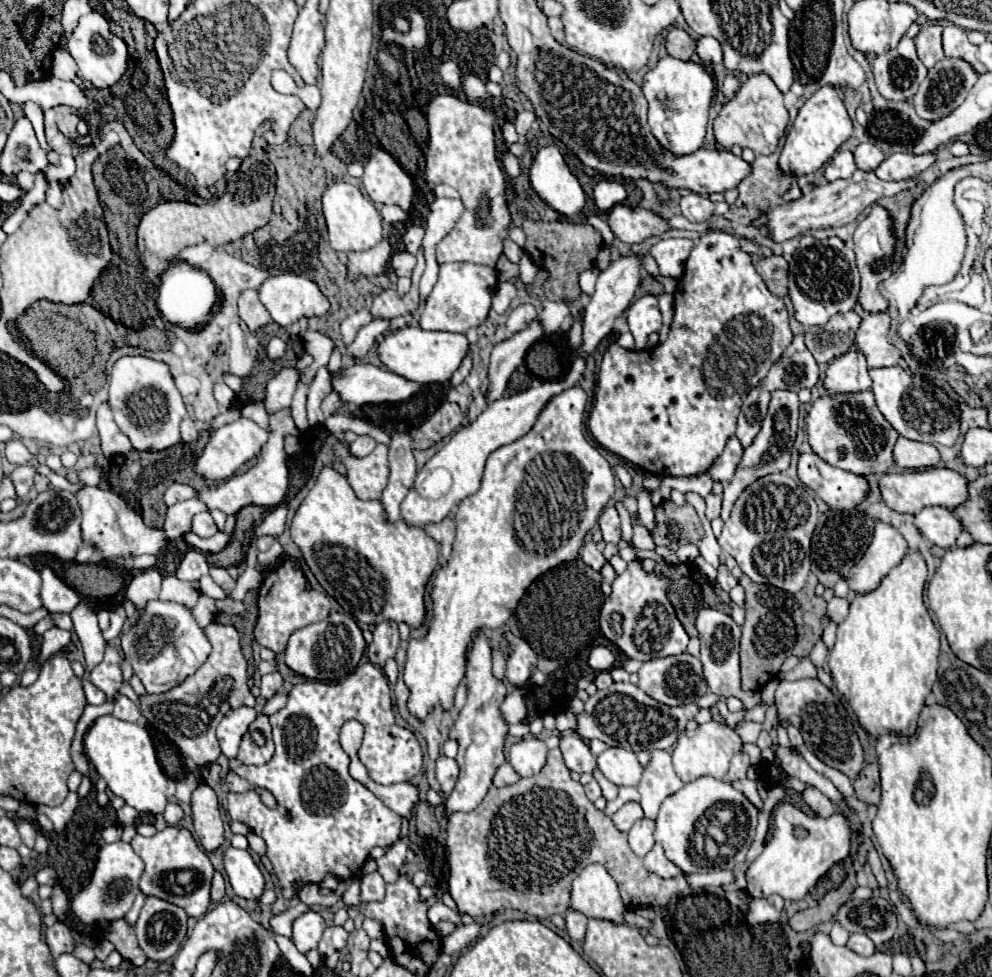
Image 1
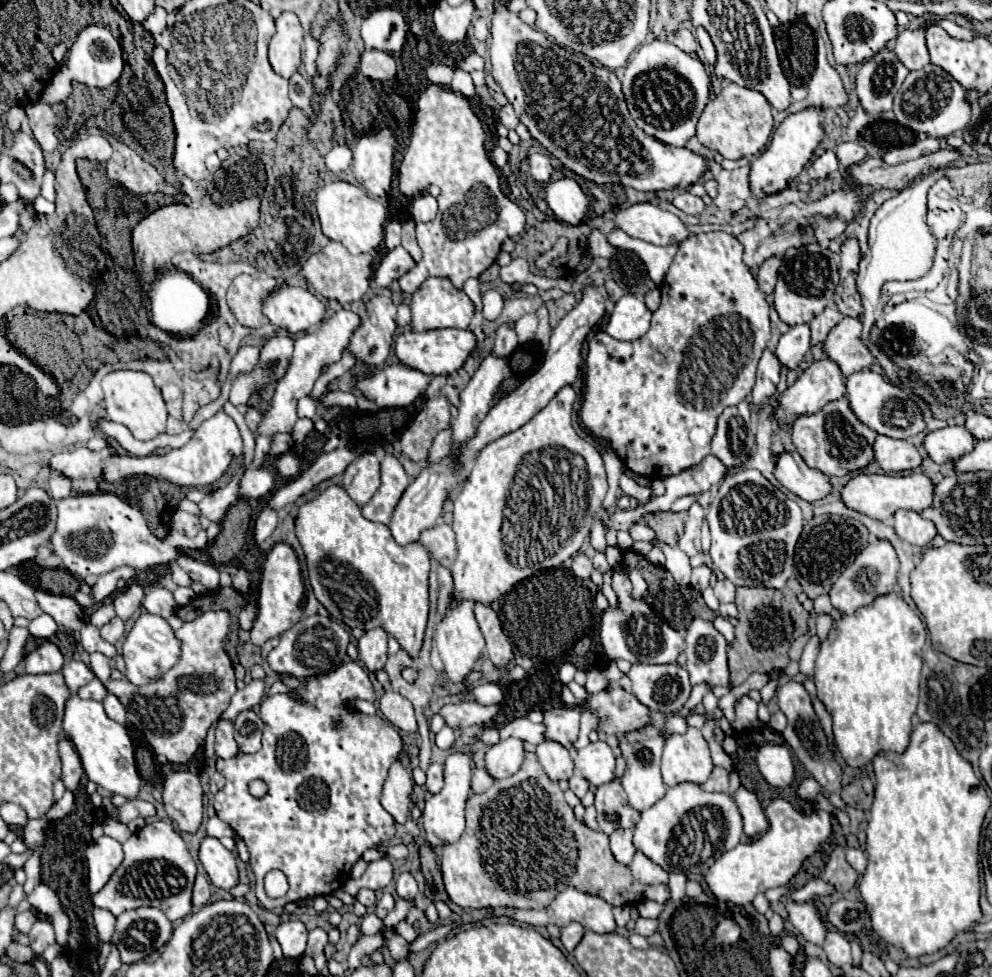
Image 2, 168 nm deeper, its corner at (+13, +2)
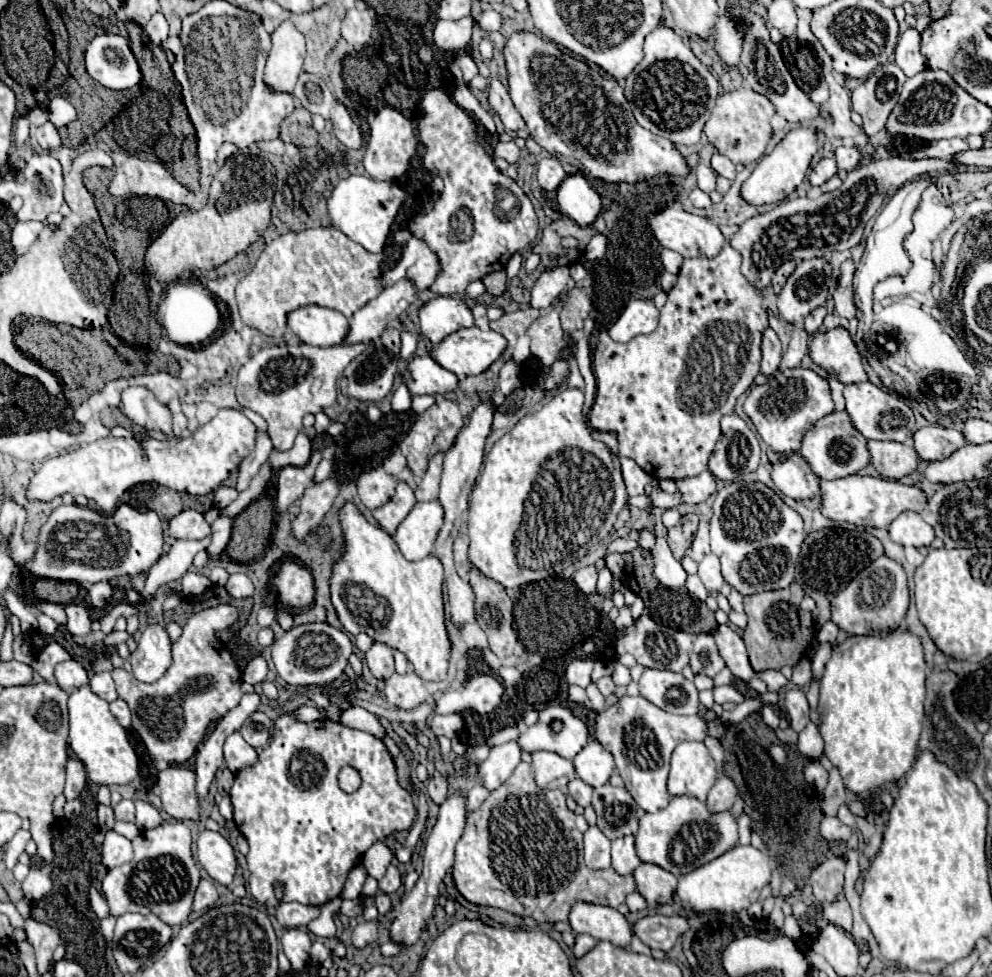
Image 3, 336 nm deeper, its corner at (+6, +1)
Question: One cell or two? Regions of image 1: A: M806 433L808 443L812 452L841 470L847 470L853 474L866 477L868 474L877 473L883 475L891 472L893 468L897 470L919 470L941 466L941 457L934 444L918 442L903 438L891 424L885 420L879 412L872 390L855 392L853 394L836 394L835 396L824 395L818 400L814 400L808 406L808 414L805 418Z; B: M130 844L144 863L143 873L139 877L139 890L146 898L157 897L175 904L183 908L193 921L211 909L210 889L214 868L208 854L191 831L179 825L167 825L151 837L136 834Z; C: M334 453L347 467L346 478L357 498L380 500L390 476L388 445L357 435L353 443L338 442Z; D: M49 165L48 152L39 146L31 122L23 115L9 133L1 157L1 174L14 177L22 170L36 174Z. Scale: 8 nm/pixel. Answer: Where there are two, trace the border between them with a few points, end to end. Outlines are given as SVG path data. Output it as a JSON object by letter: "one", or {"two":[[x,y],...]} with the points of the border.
{"A":{"two":[[899,434],[892,448],[892,458],[895,467]]},"B":"one","C":{"two":[[377,443],[367,455],[362,457],[353,455],[347,448],[348,444]]},"D":"one"}

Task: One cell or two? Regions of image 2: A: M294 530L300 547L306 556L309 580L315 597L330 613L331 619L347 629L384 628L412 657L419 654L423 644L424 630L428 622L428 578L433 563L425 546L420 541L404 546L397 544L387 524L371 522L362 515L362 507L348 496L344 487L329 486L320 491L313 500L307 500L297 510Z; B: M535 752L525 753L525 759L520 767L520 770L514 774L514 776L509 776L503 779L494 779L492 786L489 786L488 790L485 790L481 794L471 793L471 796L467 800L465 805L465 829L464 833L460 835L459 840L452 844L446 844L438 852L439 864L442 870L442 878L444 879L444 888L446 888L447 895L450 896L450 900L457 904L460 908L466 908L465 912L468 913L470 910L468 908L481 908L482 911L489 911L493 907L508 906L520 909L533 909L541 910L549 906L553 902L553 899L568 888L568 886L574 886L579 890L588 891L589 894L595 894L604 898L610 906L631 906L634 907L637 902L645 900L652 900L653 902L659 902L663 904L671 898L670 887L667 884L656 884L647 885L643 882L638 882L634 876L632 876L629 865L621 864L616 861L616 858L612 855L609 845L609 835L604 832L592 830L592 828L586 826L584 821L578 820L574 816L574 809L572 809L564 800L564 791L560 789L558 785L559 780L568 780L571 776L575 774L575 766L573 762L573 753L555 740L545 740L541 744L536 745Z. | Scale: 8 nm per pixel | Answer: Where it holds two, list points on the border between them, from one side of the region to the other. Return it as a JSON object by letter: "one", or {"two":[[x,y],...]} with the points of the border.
{"A":"one","B":{"two":[[535,752],[545,773],[551,779],[557,781]]}}

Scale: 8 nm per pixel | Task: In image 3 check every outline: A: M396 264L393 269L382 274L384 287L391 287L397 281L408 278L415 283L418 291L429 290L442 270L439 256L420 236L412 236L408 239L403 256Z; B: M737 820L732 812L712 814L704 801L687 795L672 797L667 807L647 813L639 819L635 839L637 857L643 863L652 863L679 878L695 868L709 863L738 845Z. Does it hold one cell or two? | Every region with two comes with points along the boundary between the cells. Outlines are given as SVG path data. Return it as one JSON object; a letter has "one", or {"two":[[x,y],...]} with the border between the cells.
{"A":"one","B":"one"}

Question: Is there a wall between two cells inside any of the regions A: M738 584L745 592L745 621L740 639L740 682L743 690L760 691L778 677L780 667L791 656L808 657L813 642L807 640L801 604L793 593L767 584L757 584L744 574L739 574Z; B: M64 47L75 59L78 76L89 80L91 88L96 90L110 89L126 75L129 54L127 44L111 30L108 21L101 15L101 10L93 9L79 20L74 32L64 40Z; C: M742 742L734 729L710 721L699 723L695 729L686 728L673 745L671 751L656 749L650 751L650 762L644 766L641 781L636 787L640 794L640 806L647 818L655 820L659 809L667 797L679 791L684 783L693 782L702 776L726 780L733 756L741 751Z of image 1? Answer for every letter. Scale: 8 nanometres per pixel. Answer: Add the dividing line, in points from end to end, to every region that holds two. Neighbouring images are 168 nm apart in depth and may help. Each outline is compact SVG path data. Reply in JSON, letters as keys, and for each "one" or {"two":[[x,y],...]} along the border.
{"A":"one","B":"one","C":{"two":[[671,751],[671,765],[683,783]]}}

